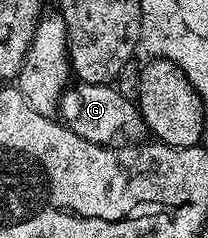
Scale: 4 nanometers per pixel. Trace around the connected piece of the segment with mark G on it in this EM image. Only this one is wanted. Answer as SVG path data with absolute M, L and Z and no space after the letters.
M71 83L58 100L57 116L63 125L68 126L76 135L88 139L88 143L117 146L122 143L138 143L147 132L142 112L137 104L120 95L113 84Z

